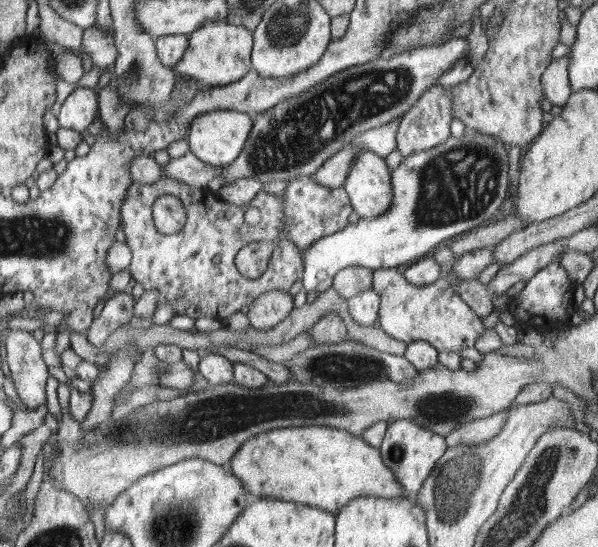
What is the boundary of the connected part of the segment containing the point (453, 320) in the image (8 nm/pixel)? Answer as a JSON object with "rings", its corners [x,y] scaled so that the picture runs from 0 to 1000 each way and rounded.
{"rings":[[[659,488],[624,494],[622,516],[624,530],[635,541],[635,596],[645,611],[662,618],[662,622],[672,622],[682,629],[689,623],[716,623],[732,642],[768,644],[774,636],[791,636],[796,622],[813,607],[806,581],[769,545],[759,521],[742,505],[736,505],[729,516],[709,521],[709,525],[696,523],[686,519],[674,501],[666,497],[664,488]]]}

